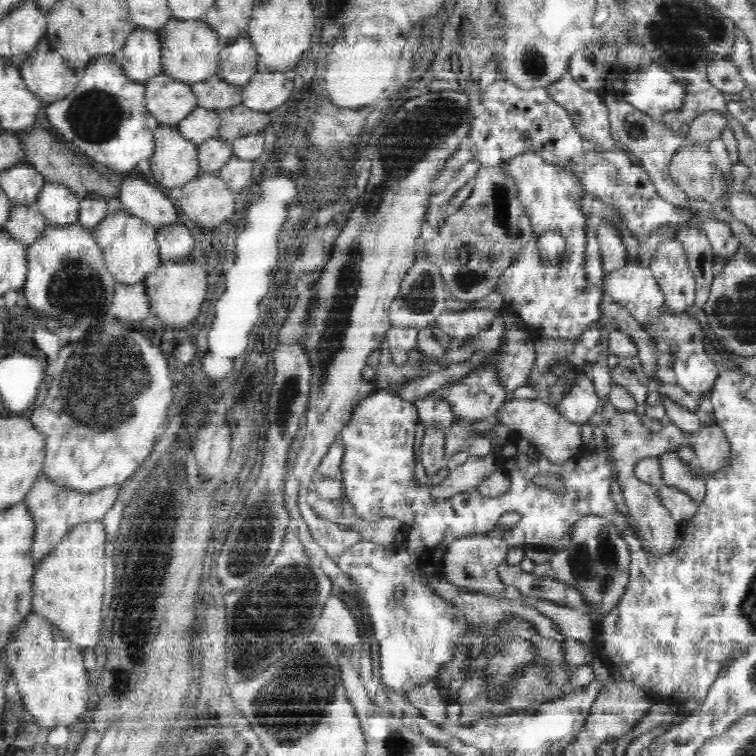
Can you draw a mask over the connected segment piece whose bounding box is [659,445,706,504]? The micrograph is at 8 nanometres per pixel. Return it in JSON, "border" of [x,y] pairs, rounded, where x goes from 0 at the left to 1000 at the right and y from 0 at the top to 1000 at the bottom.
{"border":[[[901,590],[894,597],[874,601],[872,607],[880,642],[892,643],[907,651],[918,664],[926,667],[933,653],[934,638],[926,630],[917,630],[913,623],[913,612],[919,611],[921,607],[918,591]]]}

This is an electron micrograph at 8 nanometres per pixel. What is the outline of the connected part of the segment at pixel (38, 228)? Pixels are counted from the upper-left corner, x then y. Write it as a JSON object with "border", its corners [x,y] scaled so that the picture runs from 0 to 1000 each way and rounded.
{"border":[[[48,270],[17,271],[12,290],[5,296],[5,304],[24,320],[38,325],[50,320],[61,307],[62,299],[61,290],[54,284]]]}

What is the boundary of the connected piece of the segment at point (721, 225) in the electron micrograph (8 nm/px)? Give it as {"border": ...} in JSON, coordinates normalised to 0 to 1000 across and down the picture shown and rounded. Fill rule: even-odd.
{"border":[[[931,287],[927,303],[939,319],[942,333],[950,340],[964,343],[978,329],[980,317],[968,308],[960,294]]]}

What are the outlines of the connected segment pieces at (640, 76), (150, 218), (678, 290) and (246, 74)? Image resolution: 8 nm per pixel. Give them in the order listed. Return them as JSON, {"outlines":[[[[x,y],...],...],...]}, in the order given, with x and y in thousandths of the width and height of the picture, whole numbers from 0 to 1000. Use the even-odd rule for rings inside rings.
{"outlines":[[[[870,83],[852,90],[836,89],[836,98],[828,98],[825,106],[825,130],[860,153],[897,146],[899,138],[905,138],[905,116],[899,116],[878,93]]],[[[159,235],[164,278],[176,283],[206,304],[235,296],[233,269],[206,246],[188,235]]],[[[896,315],[868,328],[858,354],[878,385],[878,406],[905,413],[919,401],[919,368],[909,353],[906,331]]],[[[320,45],[294,62],[287,99],[296,108],[320,115],[343,93],[340,69],[328,45]]]]}

